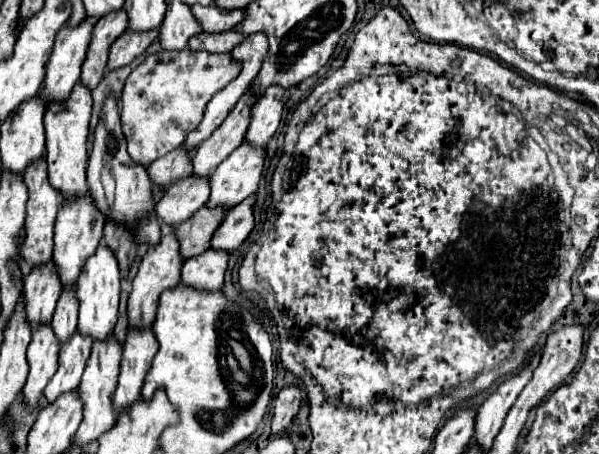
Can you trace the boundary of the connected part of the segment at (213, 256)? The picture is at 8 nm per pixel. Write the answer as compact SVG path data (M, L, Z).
M209 248L193 260L185 260L181 268L181 282L195 290L219 292L223 288L223 278L227 270L227 252Z

